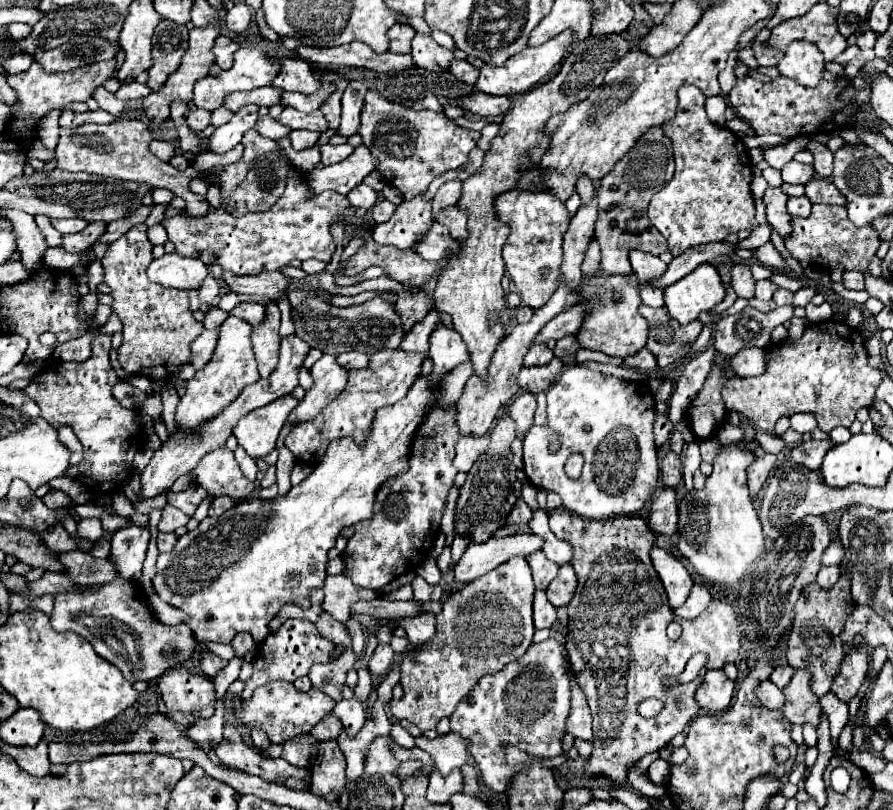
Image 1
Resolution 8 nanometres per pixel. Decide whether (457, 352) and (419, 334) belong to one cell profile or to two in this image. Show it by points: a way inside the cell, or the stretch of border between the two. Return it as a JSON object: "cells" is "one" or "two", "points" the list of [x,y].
{"cells":"two","points":[[429,351],[429,338],[431,337],[431,334],[434,334],[434,331],[438,329],[438,325],[442,324]]}

